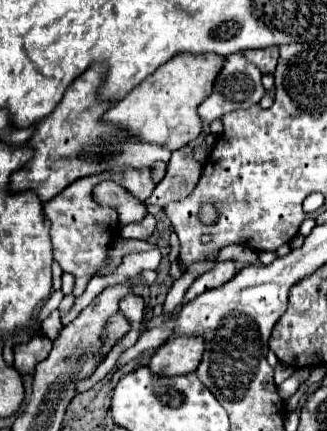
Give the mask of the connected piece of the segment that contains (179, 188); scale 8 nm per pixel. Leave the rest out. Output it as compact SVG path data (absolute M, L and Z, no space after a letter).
M181 150L173 152L165 178L157 184L157 188L153 190L151 198L145 200L145 204L157 204L165 208L169 202L187 198L195 190L201 178L201 170L203 162L197 160L193 154L183 154Z

